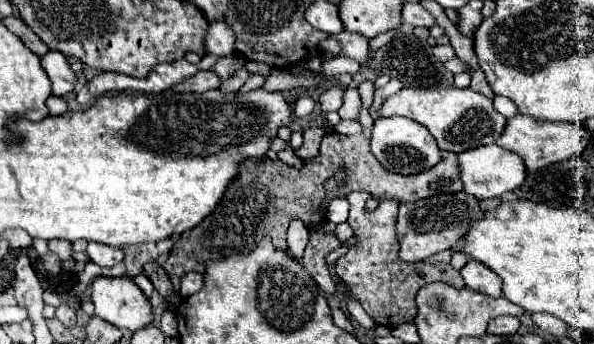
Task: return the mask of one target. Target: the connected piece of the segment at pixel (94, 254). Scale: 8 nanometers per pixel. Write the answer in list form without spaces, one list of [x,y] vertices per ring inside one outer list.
[[[88,242],[88,256],[92,262],[96,262],[98,266],[114,266],[124,258],[124,252],[118,248],[108,248],[104,244],[92,244]]]

